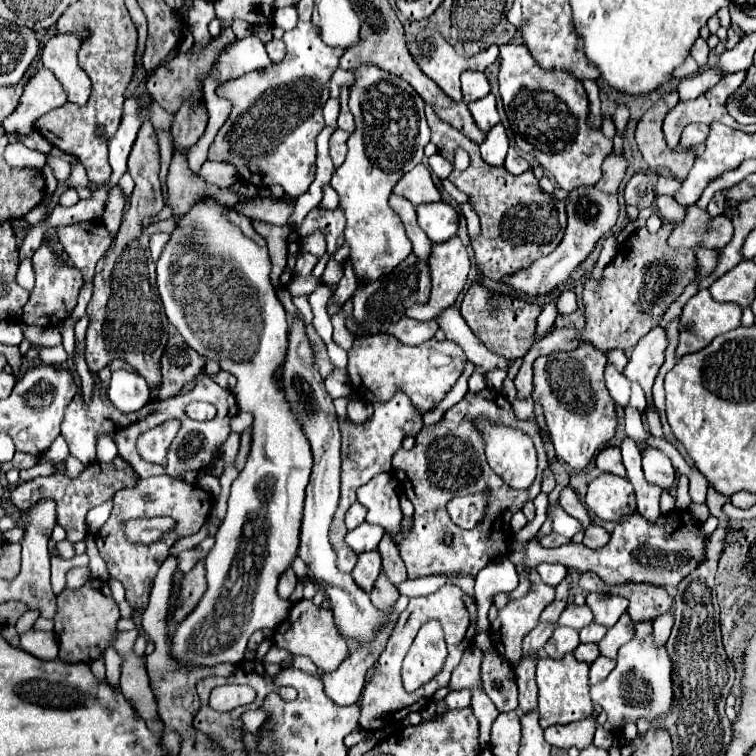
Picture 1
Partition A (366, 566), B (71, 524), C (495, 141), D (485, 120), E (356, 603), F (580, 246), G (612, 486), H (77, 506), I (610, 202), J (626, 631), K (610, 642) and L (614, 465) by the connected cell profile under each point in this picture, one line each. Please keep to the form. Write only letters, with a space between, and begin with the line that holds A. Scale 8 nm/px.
A
B H
C
D
E
F I
G
J K
L

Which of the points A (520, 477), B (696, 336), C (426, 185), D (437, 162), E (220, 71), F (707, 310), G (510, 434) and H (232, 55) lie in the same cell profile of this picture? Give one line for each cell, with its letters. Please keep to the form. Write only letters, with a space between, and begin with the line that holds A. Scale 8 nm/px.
A G
B F
C
D
E H

